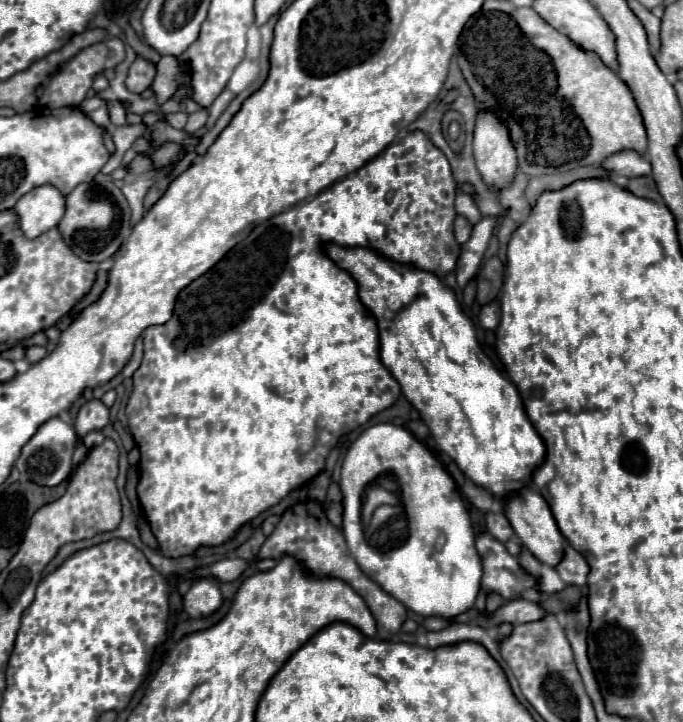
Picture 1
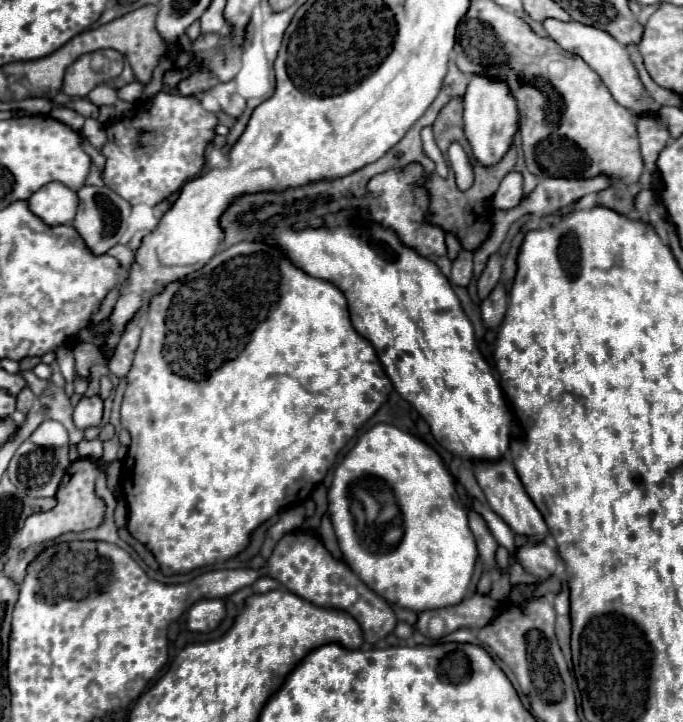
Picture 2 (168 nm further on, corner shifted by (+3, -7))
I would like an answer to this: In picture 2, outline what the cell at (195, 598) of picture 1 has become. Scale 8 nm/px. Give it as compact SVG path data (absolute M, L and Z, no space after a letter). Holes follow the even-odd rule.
M220 598L198 600L188 610L188 628L194 632L212 632L226 616L226 606Z

